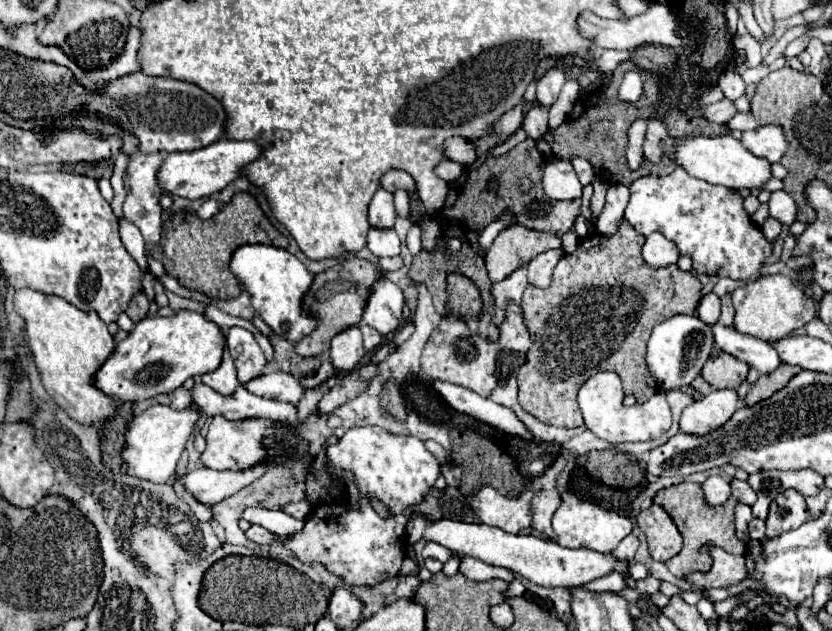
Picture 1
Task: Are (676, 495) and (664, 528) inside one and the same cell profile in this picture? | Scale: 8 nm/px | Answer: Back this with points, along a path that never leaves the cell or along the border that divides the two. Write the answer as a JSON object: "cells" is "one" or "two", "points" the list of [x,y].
{"cells":"two","points":[[655,504],[665,509],[665,512],[669,514],[675,526],[681,532],[683,548],[680,551]]}

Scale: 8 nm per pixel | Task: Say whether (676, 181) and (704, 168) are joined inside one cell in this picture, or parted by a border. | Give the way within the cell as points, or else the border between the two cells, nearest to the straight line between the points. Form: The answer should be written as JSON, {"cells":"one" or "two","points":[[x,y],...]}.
{"cells":"two","points":[[676,166],[682,166],[691,176],[705,180],[709,184],[721,185],[725,186],[725,188],[736,190]]}

